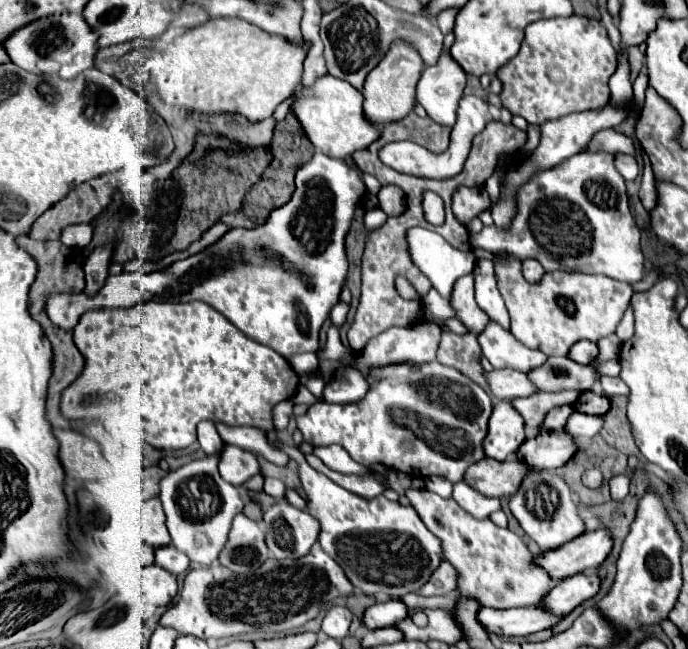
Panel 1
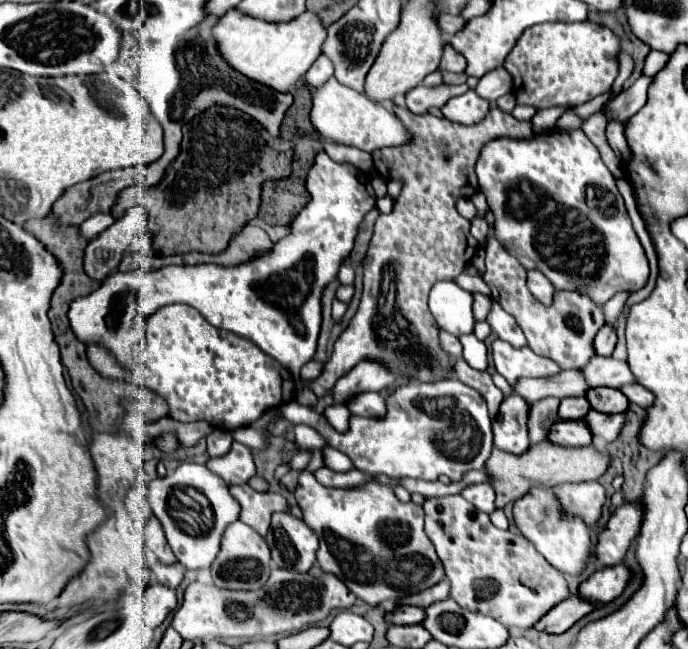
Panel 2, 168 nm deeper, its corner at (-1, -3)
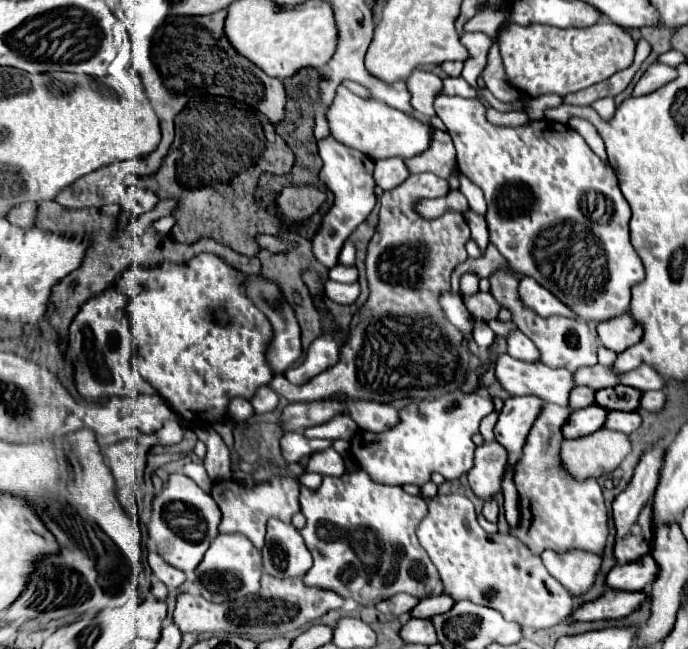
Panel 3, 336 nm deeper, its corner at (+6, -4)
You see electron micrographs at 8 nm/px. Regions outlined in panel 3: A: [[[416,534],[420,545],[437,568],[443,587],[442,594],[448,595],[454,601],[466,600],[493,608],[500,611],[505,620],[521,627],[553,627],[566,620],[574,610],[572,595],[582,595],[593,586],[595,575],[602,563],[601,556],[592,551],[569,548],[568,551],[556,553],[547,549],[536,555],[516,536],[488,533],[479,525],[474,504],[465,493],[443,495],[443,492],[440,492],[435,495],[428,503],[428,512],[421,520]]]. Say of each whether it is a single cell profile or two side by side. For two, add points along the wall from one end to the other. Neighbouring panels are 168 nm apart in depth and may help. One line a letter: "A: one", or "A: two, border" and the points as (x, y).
A: two, border (540, 555), (544, 567), (572, 594)

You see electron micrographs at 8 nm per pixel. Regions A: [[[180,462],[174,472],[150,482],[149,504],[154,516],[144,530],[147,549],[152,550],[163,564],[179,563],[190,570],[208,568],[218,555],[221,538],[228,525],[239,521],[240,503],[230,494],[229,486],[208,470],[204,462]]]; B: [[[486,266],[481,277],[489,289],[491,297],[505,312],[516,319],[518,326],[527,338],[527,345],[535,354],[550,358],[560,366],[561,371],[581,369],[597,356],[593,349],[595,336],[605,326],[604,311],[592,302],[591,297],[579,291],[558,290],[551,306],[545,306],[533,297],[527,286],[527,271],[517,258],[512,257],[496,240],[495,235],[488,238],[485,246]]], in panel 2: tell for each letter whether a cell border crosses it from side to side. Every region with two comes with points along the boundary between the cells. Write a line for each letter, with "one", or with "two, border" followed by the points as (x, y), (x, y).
A: two, border (154, 515), (159, 521), (167, 544), (178, 562)
B: one

